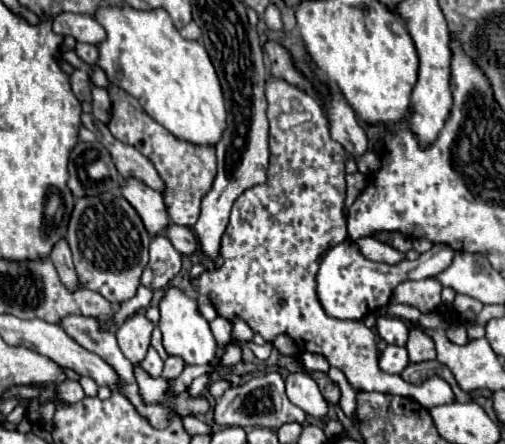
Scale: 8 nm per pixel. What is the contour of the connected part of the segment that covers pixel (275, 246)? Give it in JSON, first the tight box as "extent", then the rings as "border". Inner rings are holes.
{"extent":[196,76,452,408],"border":[[[270,76],[266,80],[266,100],[268,100],[268,144],[270,144],[270,166],[266,172],[266,182],[252,186],[232,206],[230,224],[222,236],[222,260],[224,264],[218,272],[202,274],[196,280],[196,292],[204,294],[212,300],[218,314],[232,320],[240,316],[244,322],[250,324],[254,332],[258,332],[266,342],[272,342],[278,334],[288,334],[296,346],[304,352],[314,352],[326,356],[326,360],[342,370],[356,390],[366,392],[388,392],[394,396],[406,396],[422,404],[424,408],[438,406],[440,402],[452,402],[450,384],[440,376],[430,376],[420,384],[404,382],[402,376],[386,374],[376,364],[376,340],[374,332],[358,320],[336,320],[326,316],[322,310],[318,296],[316,296],[316,282],[314,276],[318,272],[322,256],[334,248],[336,244],[348,238],[346,218],[344,218],[344,196],[346,196],[346,172],[344,164],[348,160],[346,150],[342,144],[330,138],[328,120],[316,96],[292,86],[284,84],[284,80],[276,80]]]}

